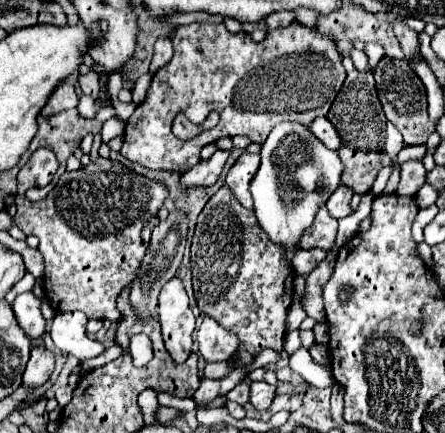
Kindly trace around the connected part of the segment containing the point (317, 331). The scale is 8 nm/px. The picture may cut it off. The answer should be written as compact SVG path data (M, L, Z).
M318 322L313 328L315 342L326 345L329 342L329 326L327 322Z

